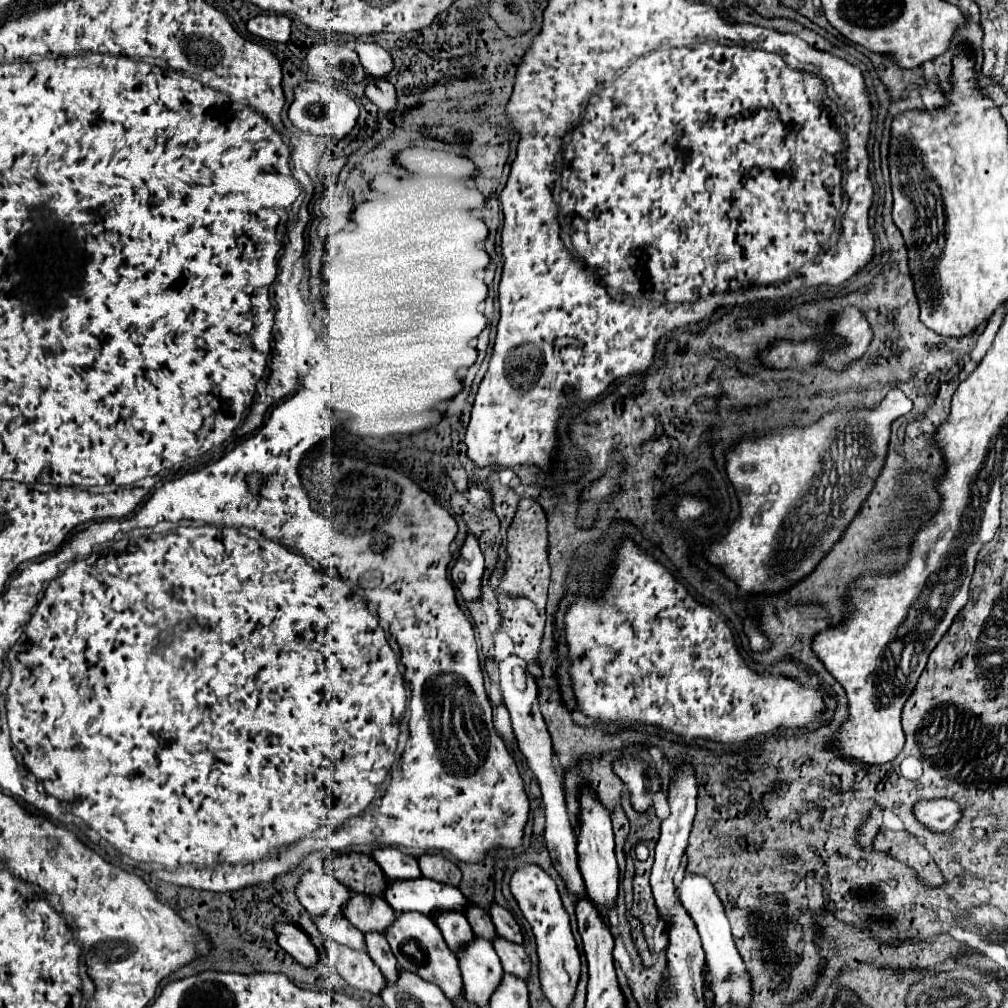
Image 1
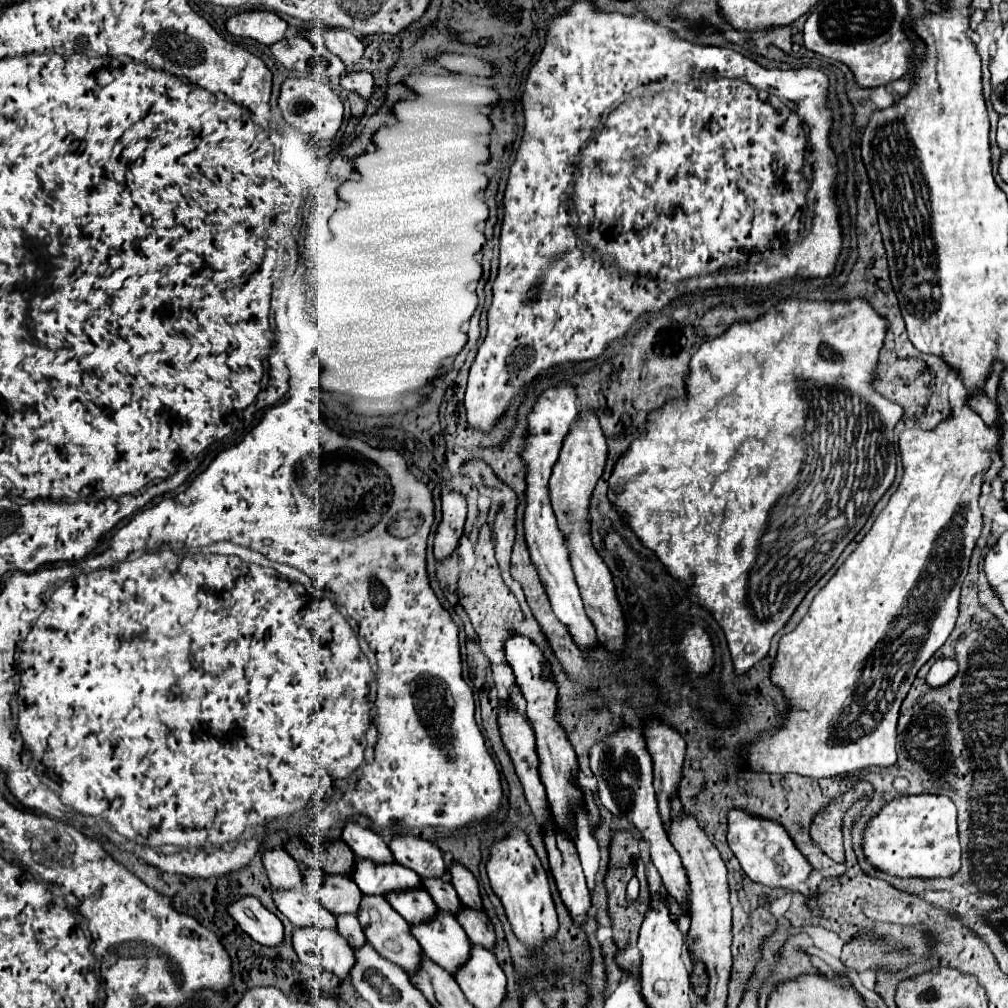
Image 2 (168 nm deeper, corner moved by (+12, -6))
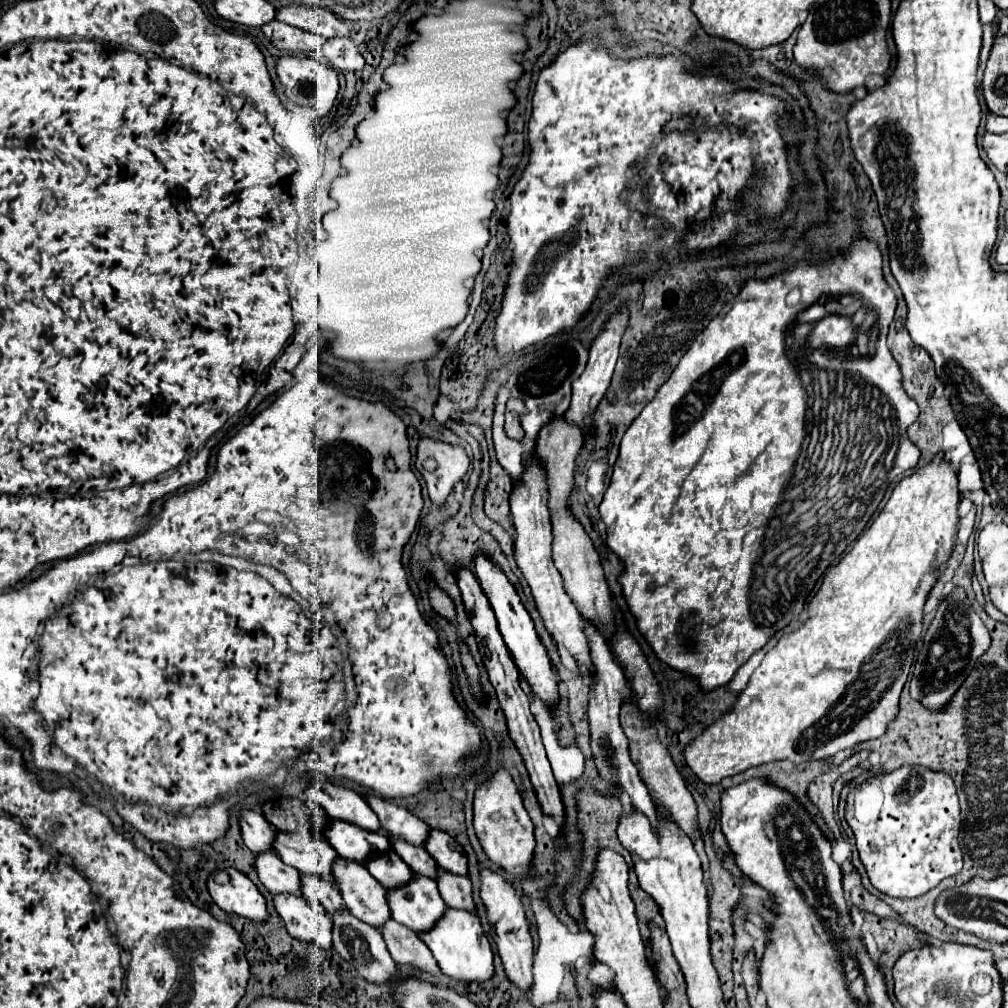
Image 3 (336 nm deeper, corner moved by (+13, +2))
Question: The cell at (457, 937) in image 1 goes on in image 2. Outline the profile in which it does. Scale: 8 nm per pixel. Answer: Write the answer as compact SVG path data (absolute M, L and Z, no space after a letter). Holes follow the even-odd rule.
M405 891L405 895L393 895L393 899L387 901L395 911L399 911L405 917L409 925L429 923L439 913L437 905L433 903L427 891Z

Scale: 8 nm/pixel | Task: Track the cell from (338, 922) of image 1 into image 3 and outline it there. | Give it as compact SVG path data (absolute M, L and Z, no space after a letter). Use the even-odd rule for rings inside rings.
M262 851L256 853L256 873L260 883L270 893L296 893L300 895L300 873L294 867L288 867L276 853Z

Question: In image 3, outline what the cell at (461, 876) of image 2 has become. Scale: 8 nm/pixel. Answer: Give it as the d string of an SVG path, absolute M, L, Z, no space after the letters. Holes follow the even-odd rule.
M430 829L424 849L434 857L438 867L444 867L446 871L452 873L462 873L462 875L468 873L464 851L448 833L440 829Z

